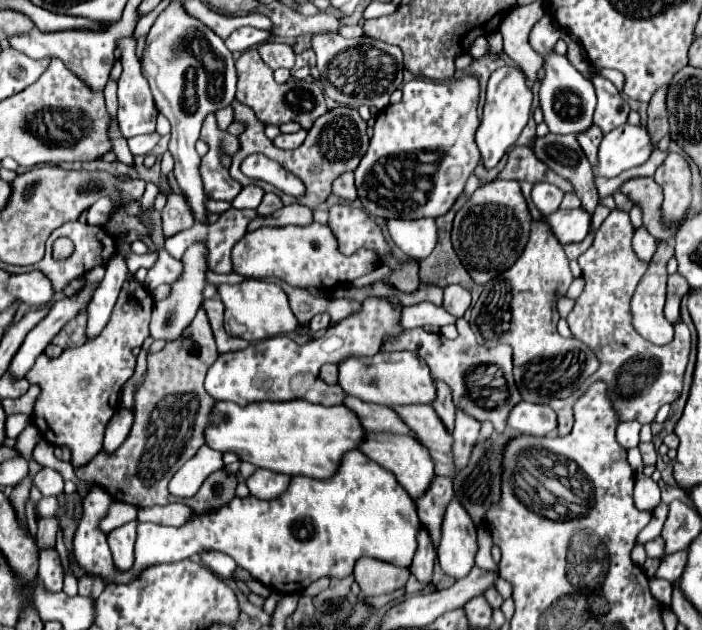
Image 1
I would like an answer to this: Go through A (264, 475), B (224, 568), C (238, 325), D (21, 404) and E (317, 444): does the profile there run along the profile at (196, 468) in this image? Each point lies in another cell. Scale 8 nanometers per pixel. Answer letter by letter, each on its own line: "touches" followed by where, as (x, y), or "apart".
A: apart
B: apart
C: apart
D: apart
E: touches (214, 448)

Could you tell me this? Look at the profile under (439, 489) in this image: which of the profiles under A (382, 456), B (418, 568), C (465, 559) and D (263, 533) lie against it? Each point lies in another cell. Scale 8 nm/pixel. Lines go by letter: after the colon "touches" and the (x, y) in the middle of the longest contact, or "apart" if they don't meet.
A: touches (427, 490)
B: touches (429, 538)
C: touches (442, 523)
D: touches (417, 514)

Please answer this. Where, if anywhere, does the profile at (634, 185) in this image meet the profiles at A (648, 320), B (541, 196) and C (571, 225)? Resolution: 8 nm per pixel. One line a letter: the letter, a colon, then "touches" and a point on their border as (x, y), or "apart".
A: touches (665, 240)
B: apart
C: apart

